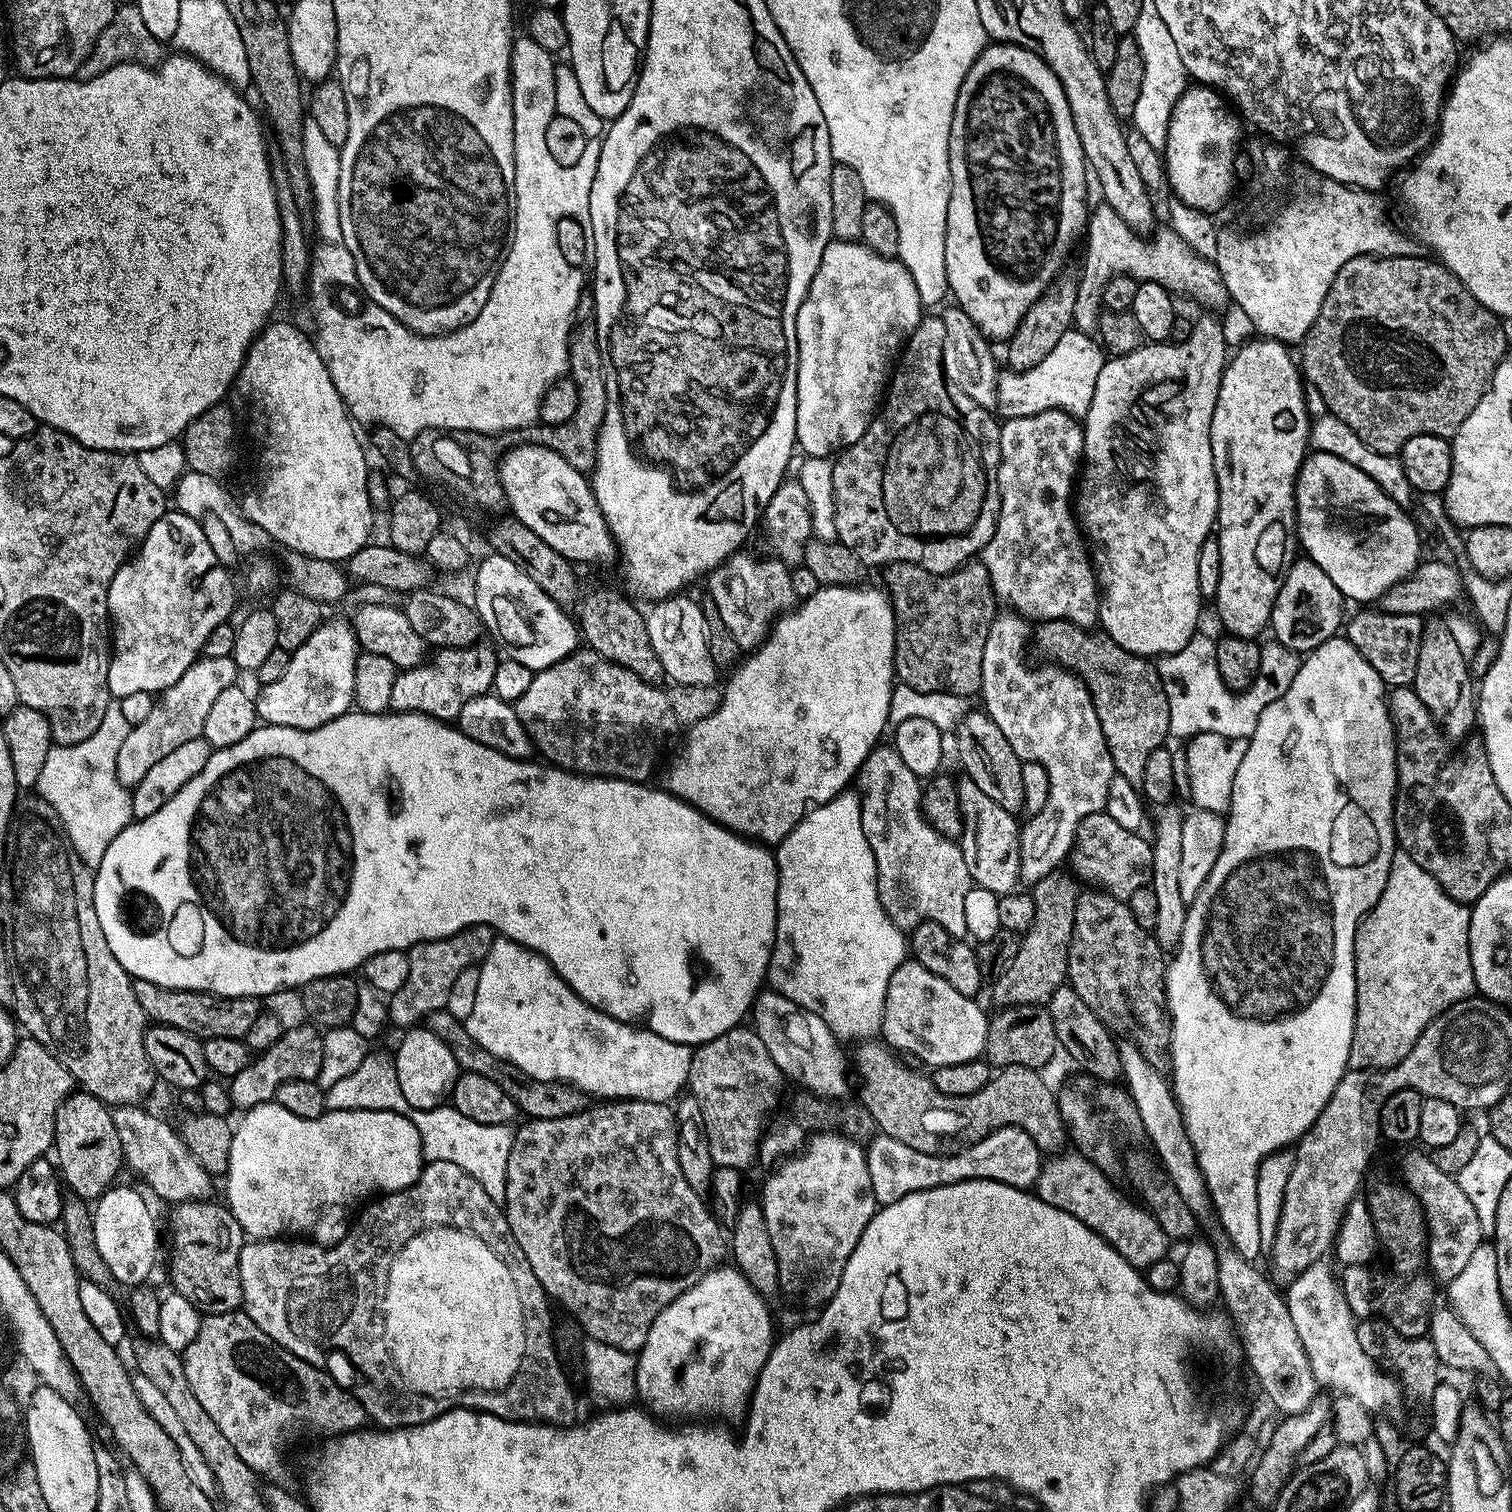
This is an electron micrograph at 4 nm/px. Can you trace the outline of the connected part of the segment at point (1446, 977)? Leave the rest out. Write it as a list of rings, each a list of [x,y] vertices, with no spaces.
[[[1402,851],[1392,853],[1390,874],[1386,886],[1374,907],[1364,915],[1356,930],[1356,1025],[1350,1046],[1349,1069],[1379,1070],[1391,1068],[1406,1054],[1410,1054],[1418,1038],[1435,1016],[1441,1016],[1450,1006],[1467,1000],[1476,992],[1474,972],[1470,966],[1469,905],[1459,904],[1450,898]]]

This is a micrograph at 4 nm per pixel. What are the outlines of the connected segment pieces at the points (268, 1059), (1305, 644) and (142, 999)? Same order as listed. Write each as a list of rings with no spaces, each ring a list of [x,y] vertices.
[[[311,1022],[303,1023],[297,1028],[289,1027],[280,1035],[278,1042],[249,1059],[248,1065],[230,1078],[232,1103],[237,1109],[247,1110],[269,1103],[284,1082],[294,1082],[295,1079],[315,1080],[322,1065],[324,1032]]]
[[[1298,558],[1290,566],[1282,586],[1278,590],[1278,598],[1272,607],[1270,632],[1273,632],[1275,643],[1289,648],[1297,654],[1313,652],[1322,642],[1341,631],[1346,620],[1344,612],[1346,597],[1330,582],[1330,577],[1322,571],[1320,564],[1310,558]]]
[[[137,979],[132,981],[132,989],[134,998],[138,998],[138,1006],[142,1006],[145,1017],[152,1024],[164,1024],[201,1038],[225,1036],[239,1040],[246,1030],[250,1030],[250,1026],[254,1026],[262,1011],[261,1001],[254,996],[217,996],[211,992],[191,992],[185,988],[163,988],[154,982]]]

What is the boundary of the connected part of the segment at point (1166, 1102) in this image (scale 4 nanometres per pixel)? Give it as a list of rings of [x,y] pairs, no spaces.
[[[1126,1040],[1124,1044],[1122,1042],[1118,1050],[1123,1068],[1122,1078],[1138,1110],[1140,1128],[1150,1140],[1157,1161],[1174,1183],[1174,1188],[1181,1195],[1182,1202],[1185,1202],[1190,1212],[1194,1213],[1197,1221],[1204,1222],[1208,1216],[1211,1217],[1212,1199],[1209,1198],[1204,1175],[1201,1174],[1200,1167],[1197,1165],[1196,1155],[1185,1132],[1184,1121],[1176,1099],[1172,1095],[1171,1085],[1163,1073],[1157,1072],[1150,1063],[1146,1062],[1146,1058],[1131,1041]]]

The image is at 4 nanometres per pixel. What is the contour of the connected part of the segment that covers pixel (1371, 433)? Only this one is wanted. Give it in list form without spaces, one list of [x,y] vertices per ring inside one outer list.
[[[1420,254],[1350,258],[1350,262],[1346,262],[1346,266],[1338,270],[1334,282],[1330,282],[1330,290],[1326,290],[1326,302],[1322,302],[1322,310],[1318,310],[1318,318],[1314,318],[1314,326],[1310,326],[1310,330],[1304,335],[1302,347],[1299,349],[1300,356],[1298,352],[1303,379],[1311,387],[1312,384],[1316,387],[1317,394],[1324,399],[1324,404],[1328,407],[1325,409],[1342,422],[1346,422],[1346,426],[1350,426],[1350,430],[1358,434],[1360,443],[1365,444],[1369,452],[1386,454],[1390,458],[1399,454],[1405,442],[1418,434],[1434,434],[1445,438],[1455,436],[1458,426],[1466,422],[1470,410],[1478,406],[1482,394],[1488,388],[1488,383],[1492,381],[1494,370],[1510,348],[1508,336],[1504,333],[1505,325],[1500,317],[1486,310],[1486,306],[1479,304],[1470,294],[1470,290],[1466,290],[1466,286],[1462,286],[1456,275],[1449,272],[1443,264],[1432,258],[1427,259],[1423,260]]]

